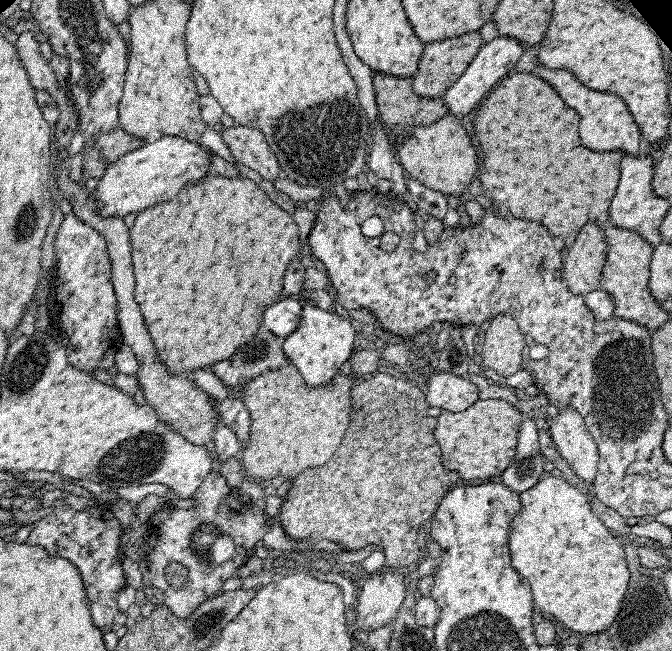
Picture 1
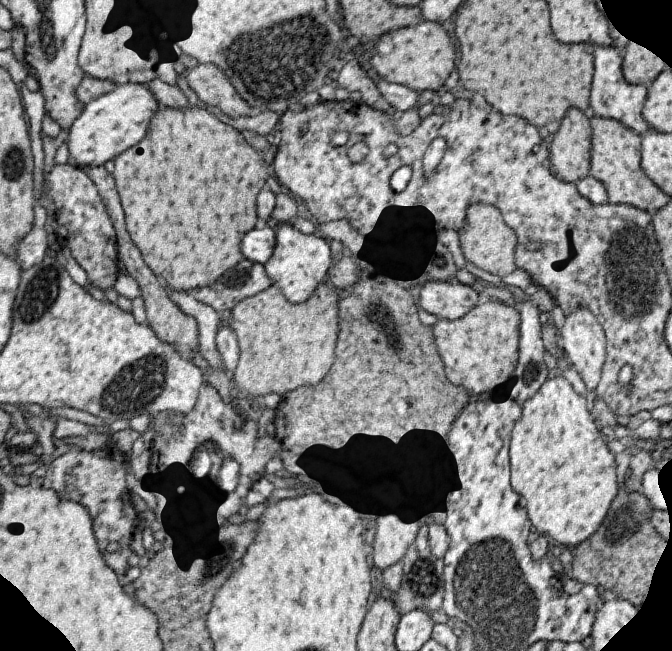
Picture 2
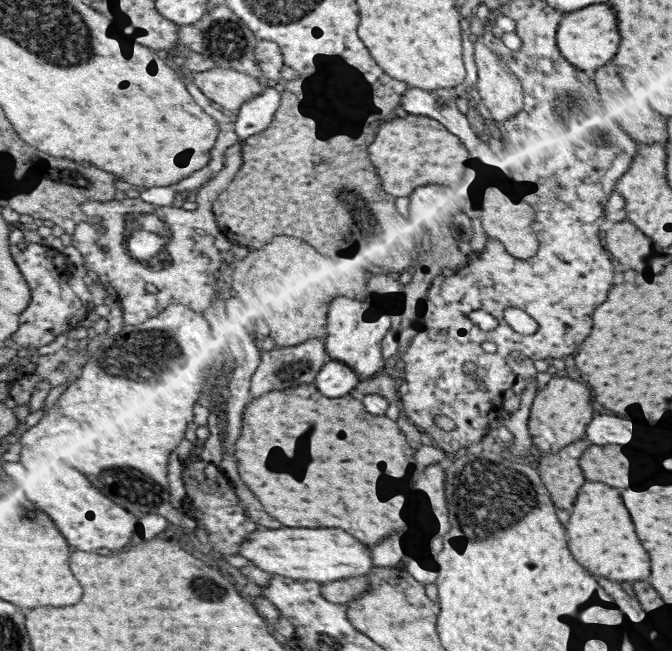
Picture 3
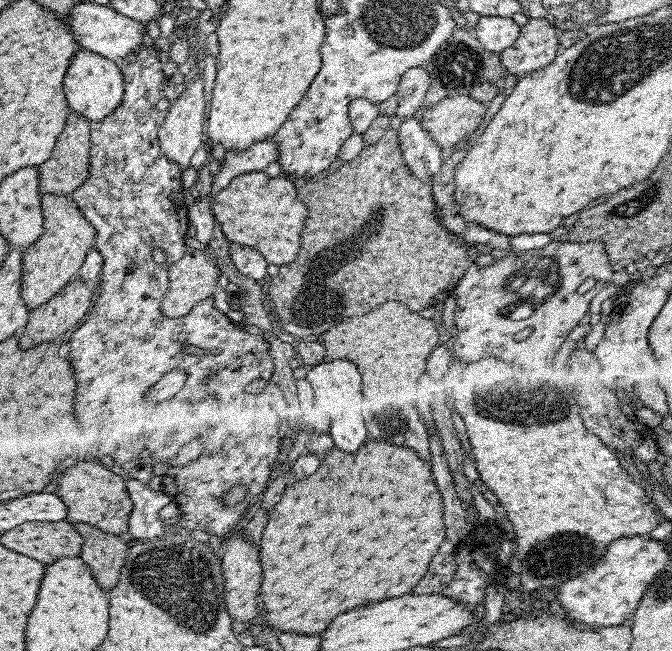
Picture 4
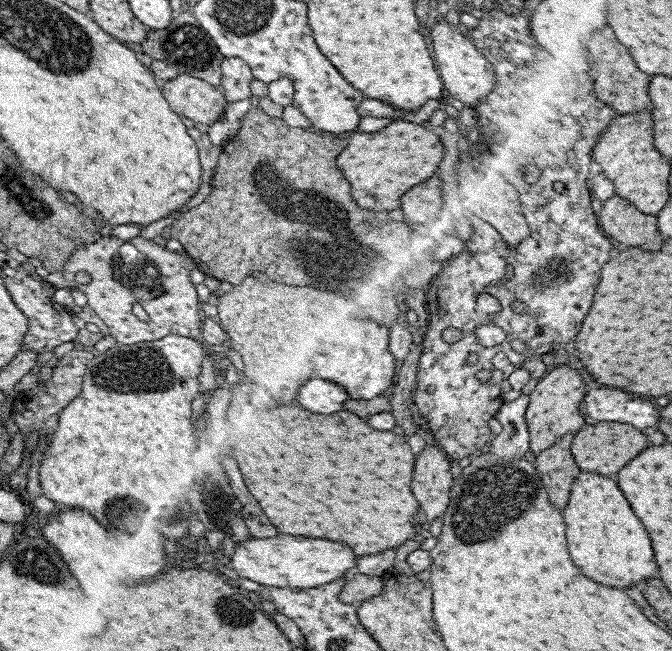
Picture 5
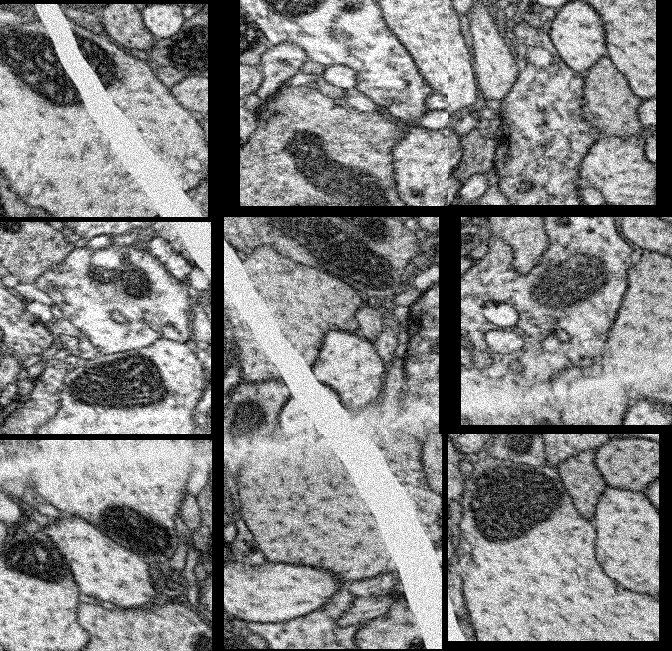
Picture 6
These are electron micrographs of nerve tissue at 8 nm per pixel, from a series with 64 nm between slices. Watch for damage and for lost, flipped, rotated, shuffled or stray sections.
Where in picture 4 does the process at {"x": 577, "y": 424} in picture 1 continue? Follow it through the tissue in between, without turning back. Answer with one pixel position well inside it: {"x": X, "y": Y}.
{"x": 185, "y": 129}

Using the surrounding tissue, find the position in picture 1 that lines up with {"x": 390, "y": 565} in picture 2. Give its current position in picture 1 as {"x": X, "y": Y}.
{"x": 371, "y": 633}

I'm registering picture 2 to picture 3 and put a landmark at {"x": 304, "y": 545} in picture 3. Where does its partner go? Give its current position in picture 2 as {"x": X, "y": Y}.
{"x": 109, "y": 138}

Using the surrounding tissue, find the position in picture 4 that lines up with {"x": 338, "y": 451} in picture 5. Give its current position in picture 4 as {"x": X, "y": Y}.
{"x": 342, "y": 503}

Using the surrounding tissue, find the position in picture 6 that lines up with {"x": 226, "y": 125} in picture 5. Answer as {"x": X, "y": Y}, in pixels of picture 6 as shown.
{"x": 266, "y": 100}

